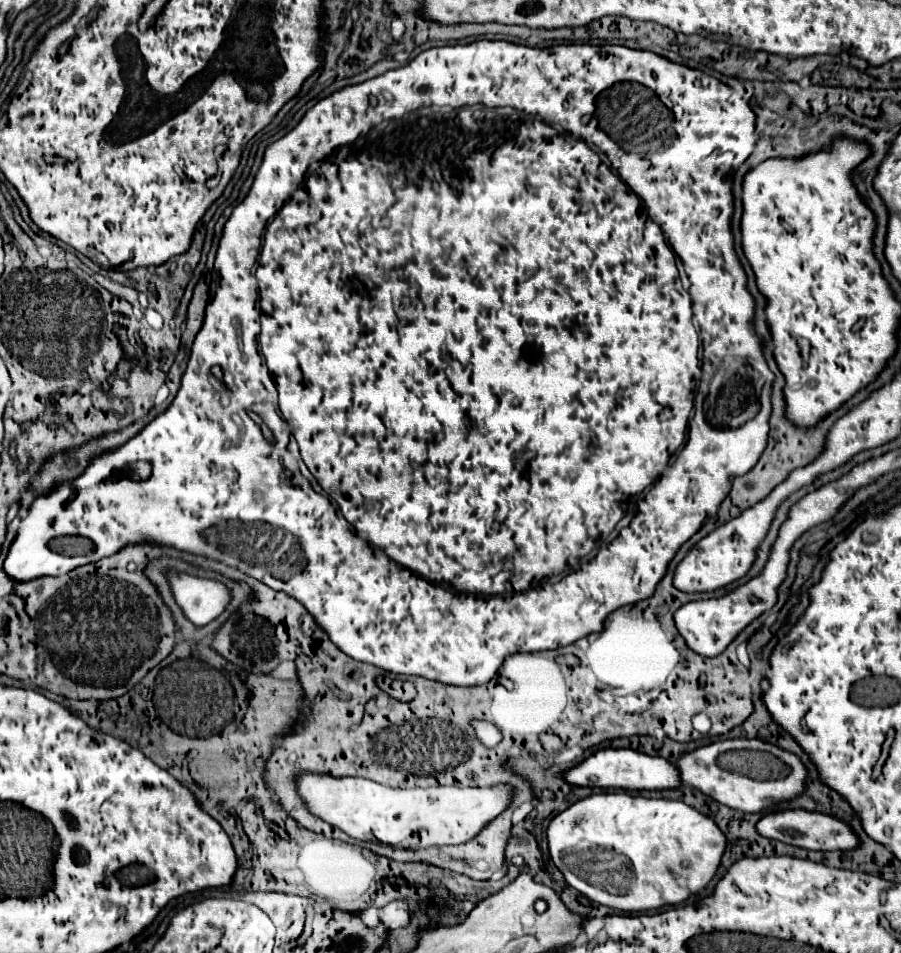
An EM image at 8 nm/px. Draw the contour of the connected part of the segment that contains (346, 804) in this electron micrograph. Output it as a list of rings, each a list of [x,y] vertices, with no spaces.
[[[304,773],[298,779],[298,793],[308,809],[330,825],[340,827],[360,841],[378,841],[396,849],[426,849],[434,845],[460,845],[470,841],[494,819],[512,799],[508,785],[486,789],[428,787],[394,789],[362,777],[328,777]]]

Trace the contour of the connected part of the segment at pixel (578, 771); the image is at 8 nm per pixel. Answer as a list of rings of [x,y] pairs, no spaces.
[[[600,749],[592,753],[588,759],[580,761],[578,765],[564,771],[564,781],[578,787],[604,787],[604,789],[672,789],[674,785],[682,785],[678,781],[678,769],[662,757],[650,757],[646,753],[634,749]]]

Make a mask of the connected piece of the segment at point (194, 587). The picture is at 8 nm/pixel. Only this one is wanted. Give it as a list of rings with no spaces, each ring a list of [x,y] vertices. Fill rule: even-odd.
[[[168,571],[166,579],[170,583],[172,597],[194,627],[212,623],[230,603],[230,589],[222,581],[174,571]]]

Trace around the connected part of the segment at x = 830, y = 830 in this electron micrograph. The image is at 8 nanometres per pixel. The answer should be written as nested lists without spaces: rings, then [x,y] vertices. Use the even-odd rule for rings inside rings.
[[[786,809],[786,811],[768,813],[756,823],[756,831],[766,839],[776,839],[776,841],[796,845],[802,849],[812,849],[812,851],[834,851],[834,849],[844,851],[844,849],[854,849],[860,843],[854,831],[846,823],[826,813],[804,811],[804,809]]]

